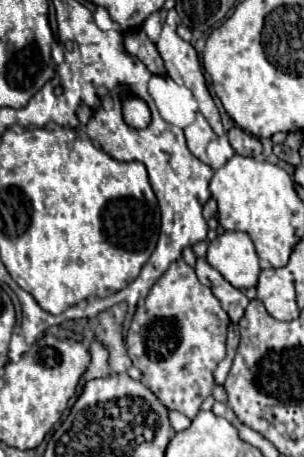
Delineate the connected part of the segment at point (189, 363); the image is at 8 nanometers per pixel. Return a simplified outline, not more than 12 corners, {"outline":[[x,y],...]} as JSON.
{"outline":[[175,260],[127,330],[143,382],[189,418],[229,316]]}

